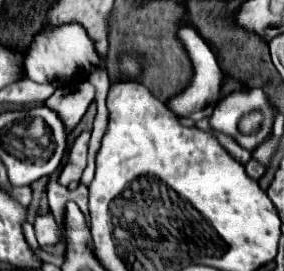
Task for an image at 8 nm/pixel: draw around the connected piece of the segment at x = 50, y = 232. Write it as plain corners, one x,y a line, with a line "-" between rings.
47,210
43,216
37,216
33,222
39,246
53,246
61,242
61,230
57,226
57,220
51,210

